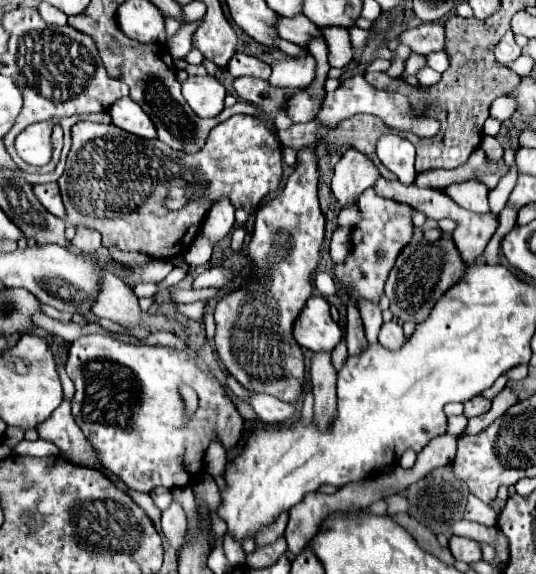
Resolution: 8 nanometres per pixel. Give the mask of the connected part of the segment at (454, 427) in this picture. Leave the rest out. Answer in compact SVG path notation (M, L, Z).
M462 414L462 416L450 416L448 418L448 434L452 434L452 436L458 436L458 434L462 434L464 432L464 428L466 428L466 424L468 424L468 418Z

